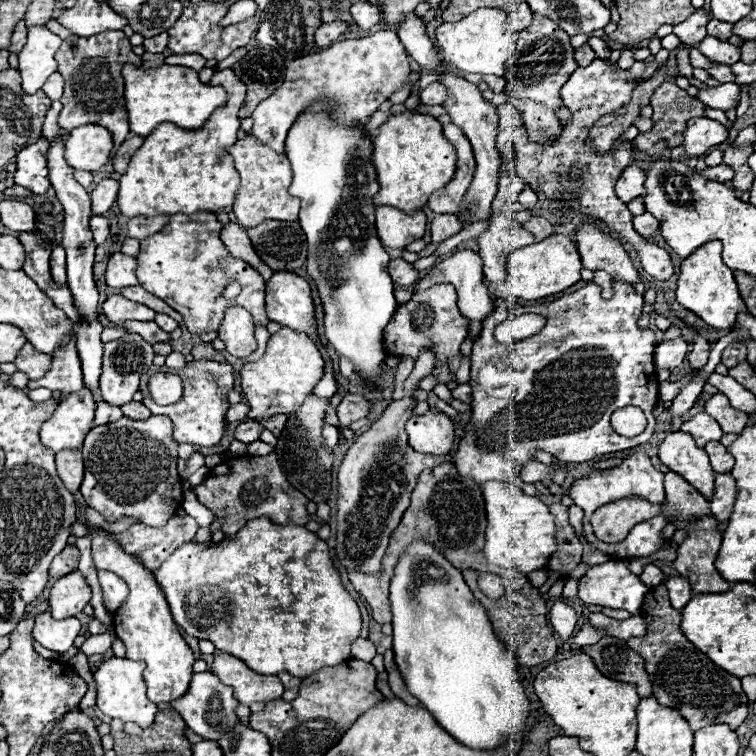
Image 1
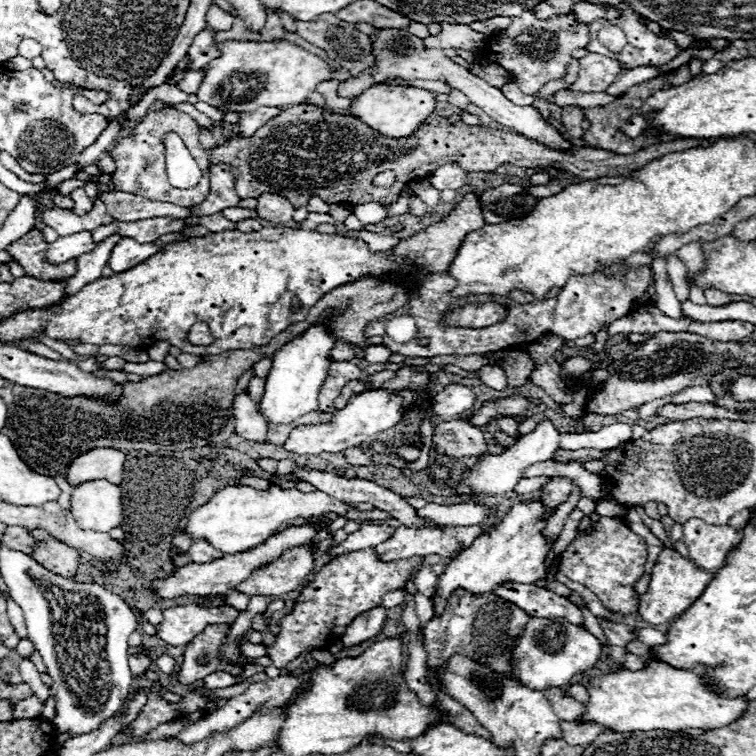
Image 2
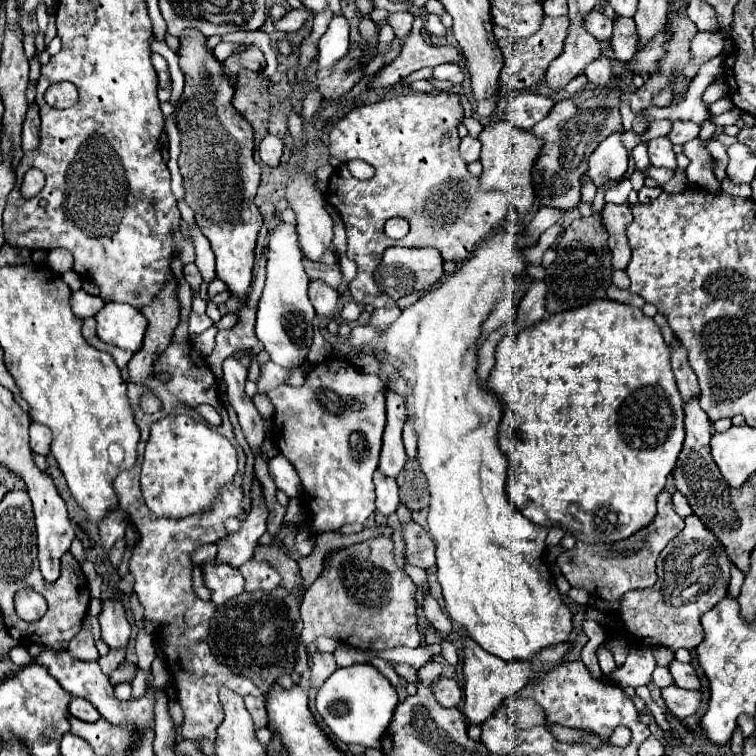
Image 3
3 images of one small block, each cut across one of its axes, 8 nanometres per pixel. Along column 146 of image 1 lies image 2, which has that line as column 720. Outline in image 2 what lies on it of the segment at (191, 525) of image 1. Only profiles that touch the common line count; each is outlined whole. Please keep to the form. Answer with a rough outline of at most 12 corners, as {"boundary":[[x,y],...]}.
{"boundary":[[692,518],[682,524],[688,556],[720,570],[742,532]]}

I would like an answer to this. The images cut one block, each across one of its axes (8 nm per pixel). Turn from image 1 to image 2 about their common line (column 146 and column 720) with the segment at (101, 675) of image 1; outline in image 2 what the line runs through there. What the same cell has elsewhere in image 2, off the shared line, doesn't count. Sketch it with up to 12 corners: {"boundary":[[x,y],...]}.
{"boundary":[[652,662],[586,684],[614,732],[722,728],[748,708],[696,670]]}

